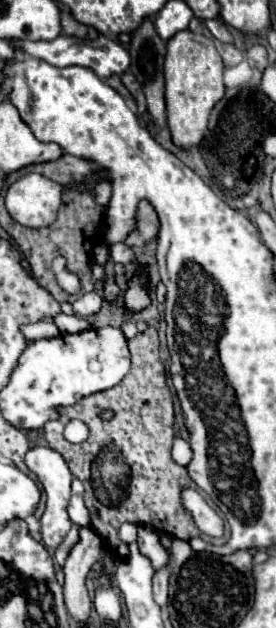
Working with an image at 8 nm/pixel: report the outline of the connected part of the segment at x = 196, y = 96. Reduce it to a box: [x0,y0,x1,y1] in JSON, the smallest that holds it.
[164,30,224,148]

